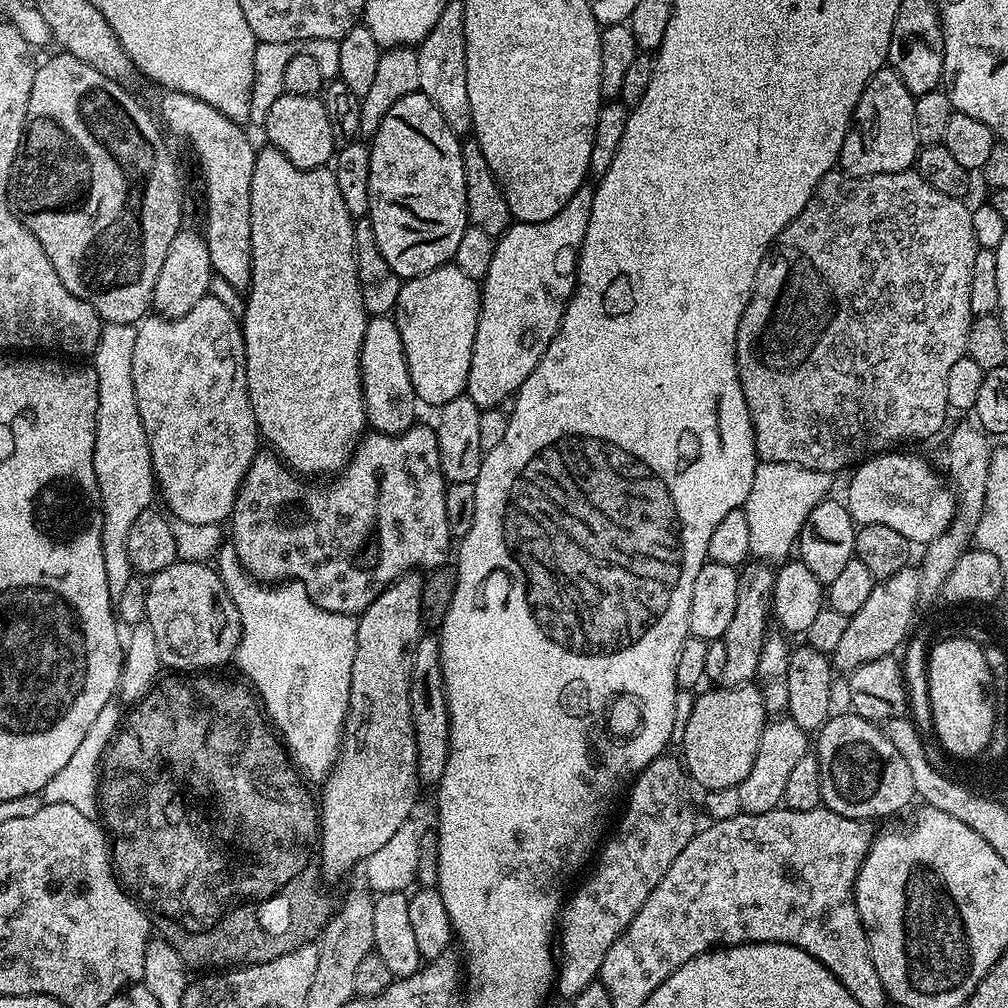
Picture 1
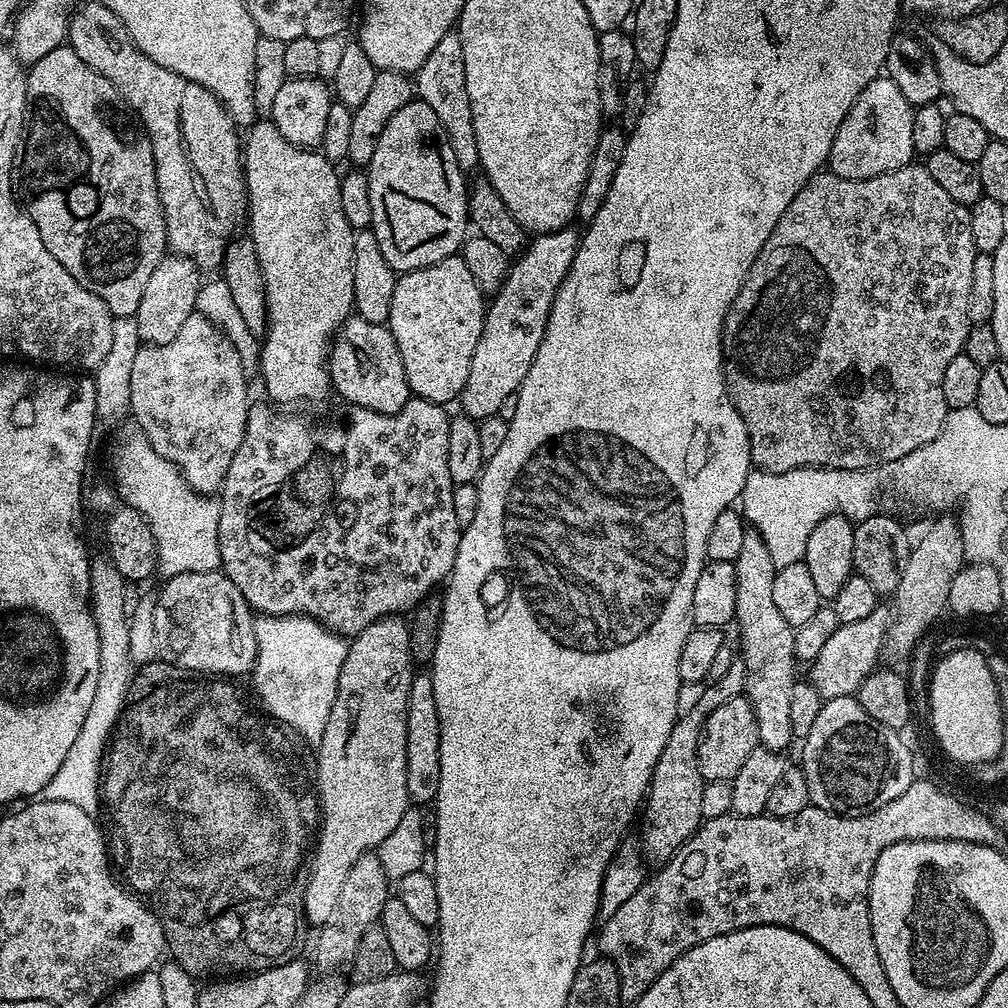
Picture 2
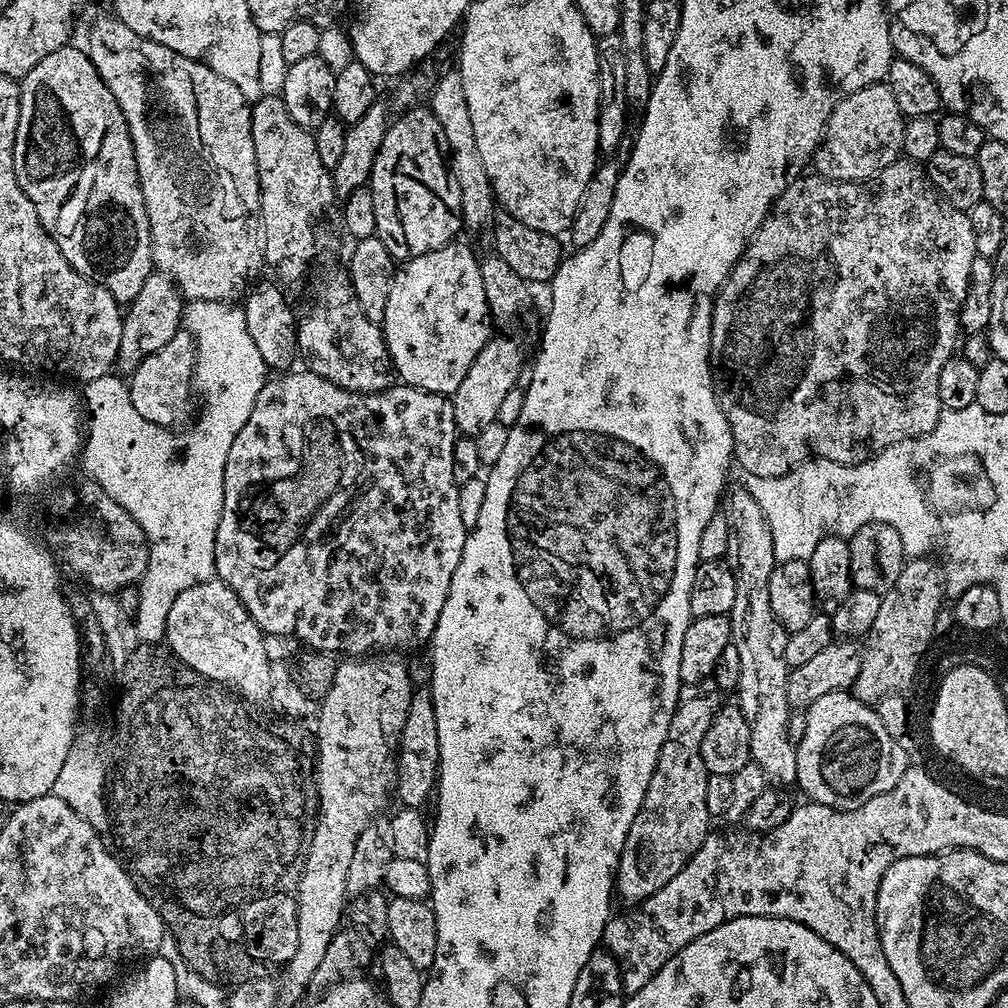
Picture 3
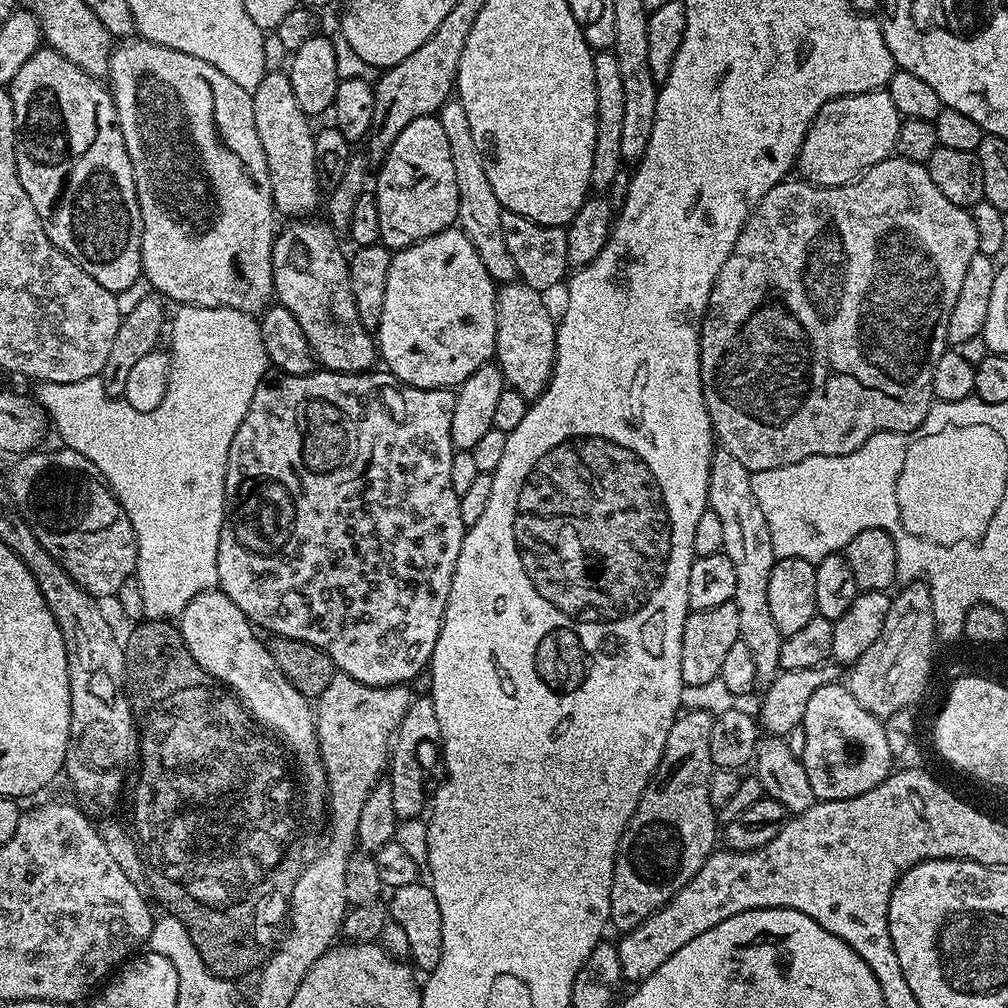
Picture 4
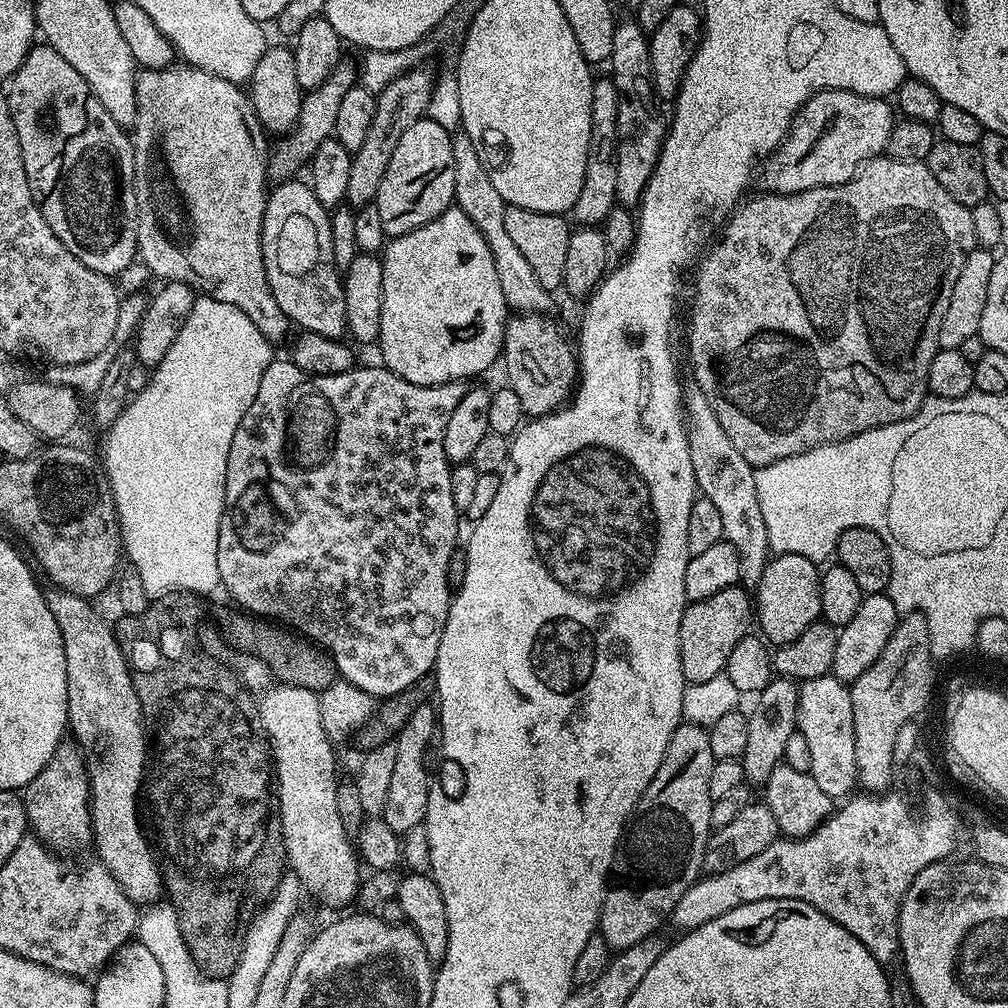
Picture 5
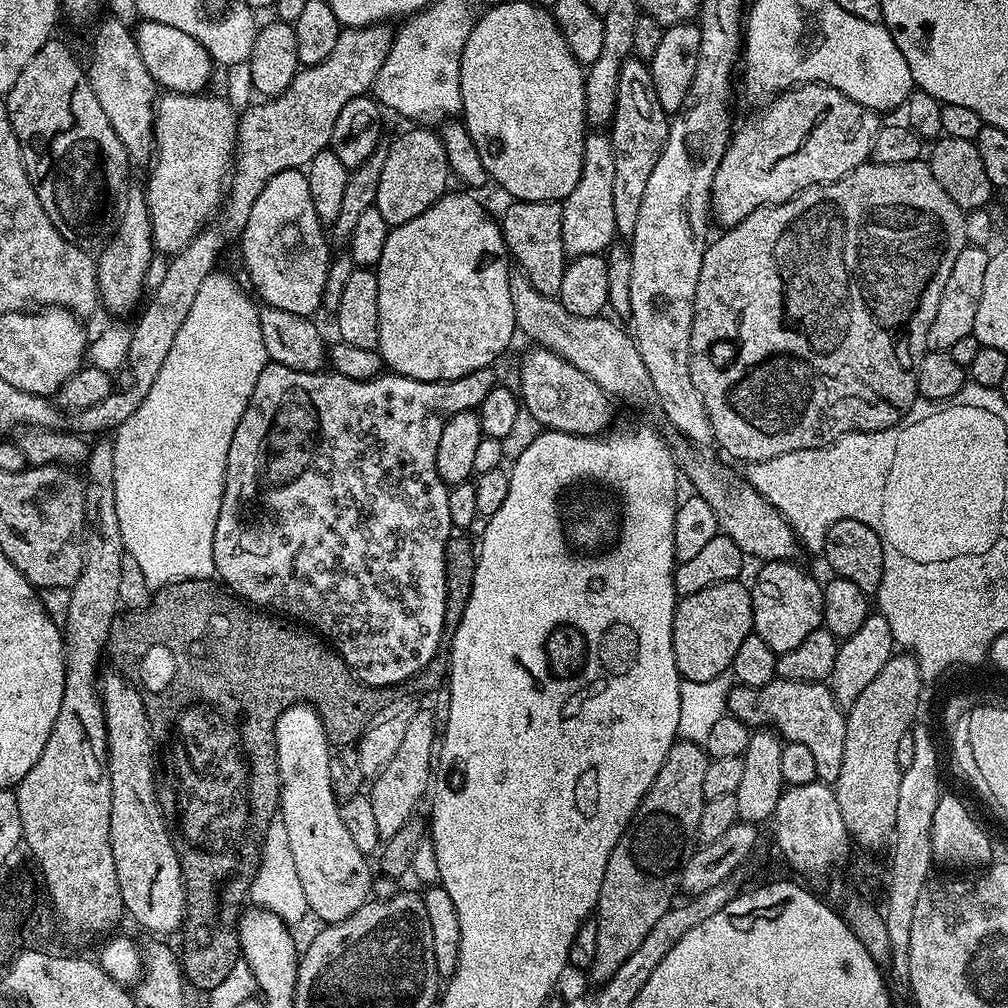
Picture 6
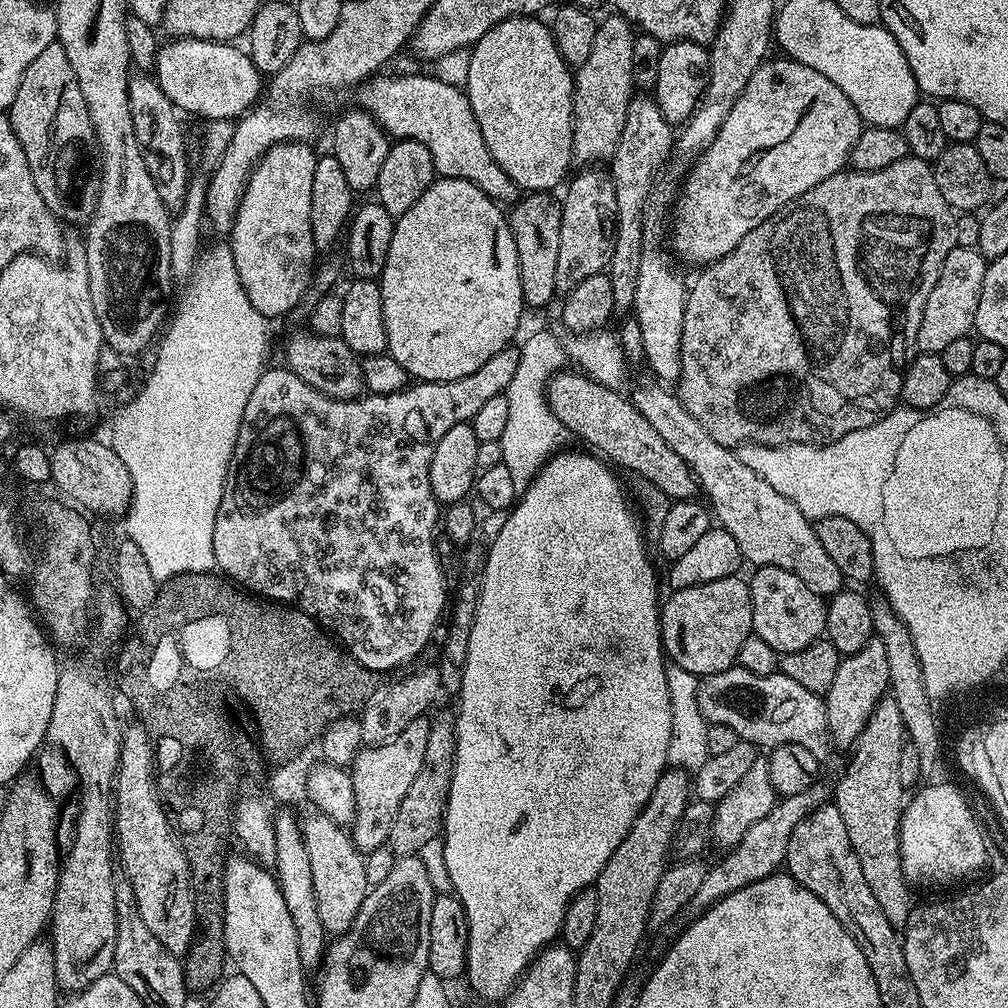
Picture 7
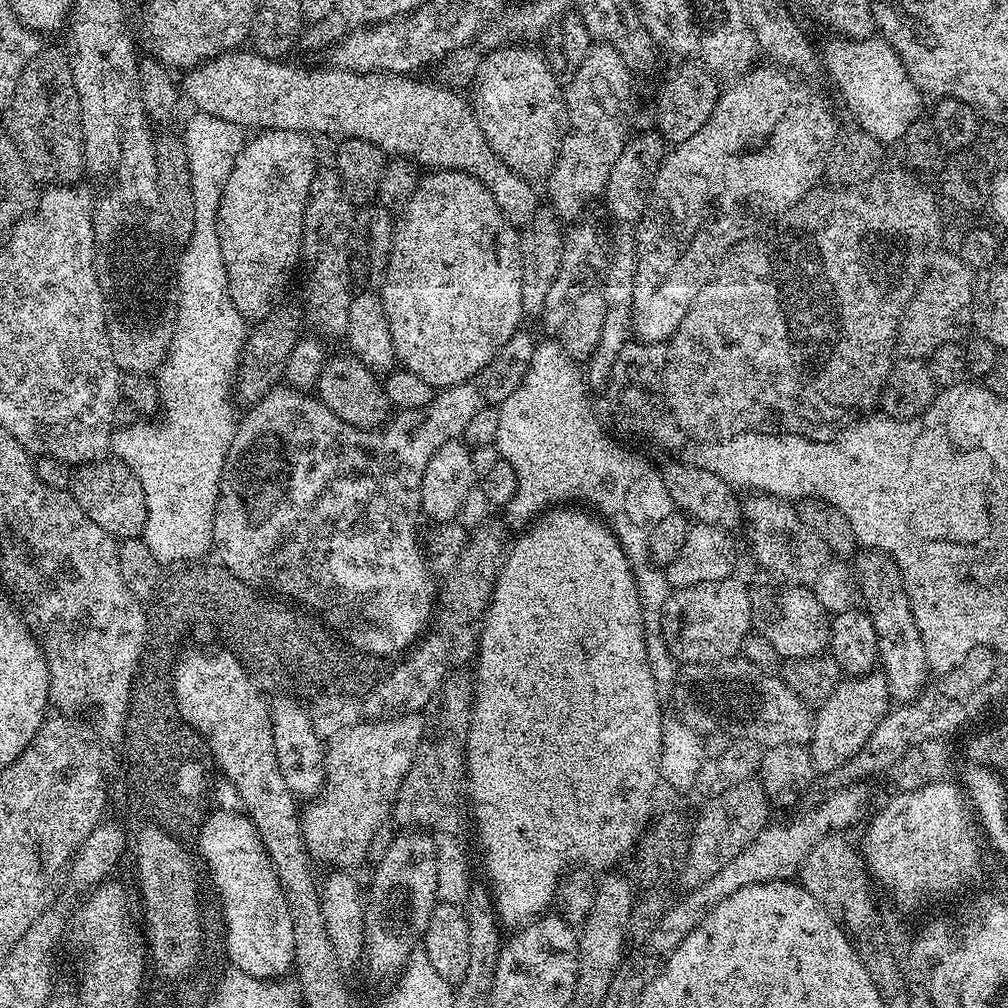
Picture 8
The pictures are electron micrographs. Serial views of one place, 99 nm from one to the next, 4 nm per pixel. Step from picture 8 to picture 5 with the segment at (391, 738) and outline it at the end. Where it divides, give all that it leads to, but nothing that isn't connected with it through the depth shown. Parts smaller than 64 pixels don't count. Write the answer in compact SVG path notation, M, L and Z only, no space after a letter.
M431 703L418 706L409 721L406 722L394 743L396 746L396 765L394 778L390 778L390 794L384 807L384 819L398 834L414 830L414 826L424 823L428 812L428 768L424 765L424 755L428 752L428 743L433 743L438 732L438 712Z

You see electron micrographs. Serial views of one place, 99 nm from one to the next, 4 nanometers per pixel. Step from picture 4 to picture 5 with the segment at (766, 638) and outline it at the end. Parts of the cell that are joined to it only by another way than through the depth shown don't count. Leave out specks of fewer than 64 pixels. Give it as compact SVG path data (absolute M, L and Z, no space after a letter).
M695 386L685 387L682 392L682 405L688 430L690 462L694 462L694 478L700 496L710 498L722 518L724 539L738 550L740 563L740 584L745 589L755 589L762 578L762 570L770 559L766 522L762 522L762 510L758 506L758 490L754 486L756 473L754 466L738 454L734 442L722 430L718 414L710 406L706 394Z

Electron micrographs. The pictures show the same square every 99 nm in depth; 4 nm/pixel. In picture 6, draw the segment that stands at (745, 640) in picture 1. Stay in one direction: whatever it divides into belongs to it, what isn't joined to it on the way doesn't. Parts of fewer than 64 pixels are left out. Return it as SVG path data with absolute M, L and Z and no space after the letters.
M677 739L672 745L670 754L658 770L658 778L650 786L650 790L644 796L640 804L640 811L636 813L631 824L625 828L618 846L610 854L606 862L606 874L602 878L602 890L598 894L594 919L598 926L598 946L594 950L594 962L590 969L590 975L596 982L603 982L613 976L618 966L638 950L642 938L650 934L650 930L662 914L666 914L678 896L680 886L680 869L686 853L696 851L698 841L698 826L704 809L704 795L702 794L702 782L706 779L706 766L709 755L703 747L689 740Z

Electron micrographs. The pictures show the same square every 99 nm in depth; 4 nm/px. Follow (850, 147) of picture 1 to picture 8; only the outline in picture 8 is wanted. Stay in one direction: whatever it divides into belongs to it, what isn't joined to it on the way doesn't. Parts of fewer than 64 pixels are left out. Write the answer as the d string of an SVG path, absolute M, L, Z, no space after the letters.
M779 66L760 67L753 67L739 78L733 79L729 83L733 84L721 91L718 102L714 106L714 114L710 114L710 122L706 122L706 126L702 126L702 130L698 130L698 134L686 138L686 142L675 145L660 163L660 169L654 178L652 192L648 195L648 205L644 208L640 224L636 228L636 273L634 274L632 331L637 341L643 341L649 346L657 346L656 344L661 343L660 345L663 345L671 340L672 335L678 330L682 318L686 318L690 306L694 306L694 298L698 298L698 290L702 290L702 286L706 286L706 282L714 274L716 265L720 263L720 259L734 245L740 244L746 238L755 236L758 232L763 232L773 220L778 219L790 206L794 206L811 188L817 187L825 175L830 152L842 132L842 127L840 128L839 122L836 121L835 110L804 81L807 79Z

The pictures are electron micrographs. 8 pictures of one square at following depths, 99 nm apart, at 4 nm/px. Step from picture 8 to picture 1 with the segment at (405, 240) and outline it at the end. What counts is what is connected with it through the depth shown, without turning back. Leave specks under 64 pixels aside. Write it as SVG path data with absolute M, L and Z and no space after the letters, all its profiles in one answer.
M452 262L401 283L394 319L402 334L410 382L421 405L439 406L465 395L481 291L481 285L462 274Z

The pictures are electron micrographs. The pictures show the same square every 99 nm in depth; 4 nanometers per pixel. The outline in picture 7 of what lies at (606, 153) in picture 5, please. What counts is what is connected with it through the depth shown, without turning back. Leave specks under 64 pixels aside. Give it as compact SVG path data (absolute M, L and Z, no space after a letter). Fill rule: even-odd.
M588 166L576 177L567 181L568 193L562 196L562 234L558 241L558 267L556 274L557 293L566 294L585 278L604 272L612 257L610 235L616 231L618 202L614 194L614 182L607 171L600 166ZM573 179L573 180L572 180ZM572 180L572 181L571 181Z

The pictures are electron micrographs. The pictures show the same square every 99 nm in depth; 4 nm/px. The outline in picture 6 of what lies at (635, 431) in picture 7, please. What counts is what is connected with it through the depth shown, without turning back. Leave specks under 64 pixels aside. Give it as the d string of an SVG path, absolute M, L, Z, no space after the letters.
M536 346L531 350L533 352L525 354L524 365L520 368L518 395L537 425L544 430L575 436L599 436L609 431L613 401L608 393L586 378L578 366L570 366L566 358L554 354L549 348Z

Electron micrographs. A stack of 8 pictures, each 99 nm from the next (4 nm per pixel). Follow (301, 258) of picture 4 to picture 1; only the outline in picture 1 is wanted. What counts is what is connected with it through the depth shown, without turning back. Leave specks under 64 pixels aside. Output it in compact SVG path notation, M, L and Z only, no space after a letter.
M391 315L373 316L369 319L360 351L360 377L369 429L397 436L417 423L416 391L410 382L410 370L406 366L402 334Z

